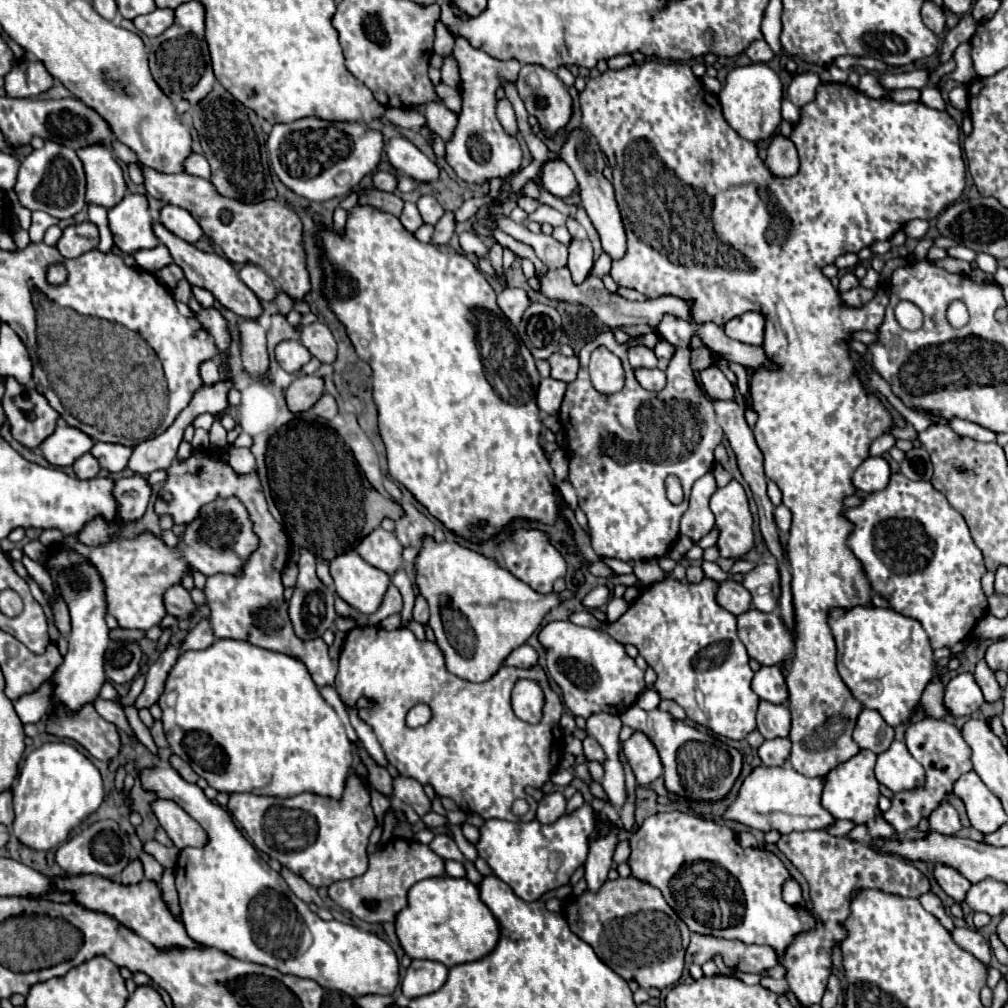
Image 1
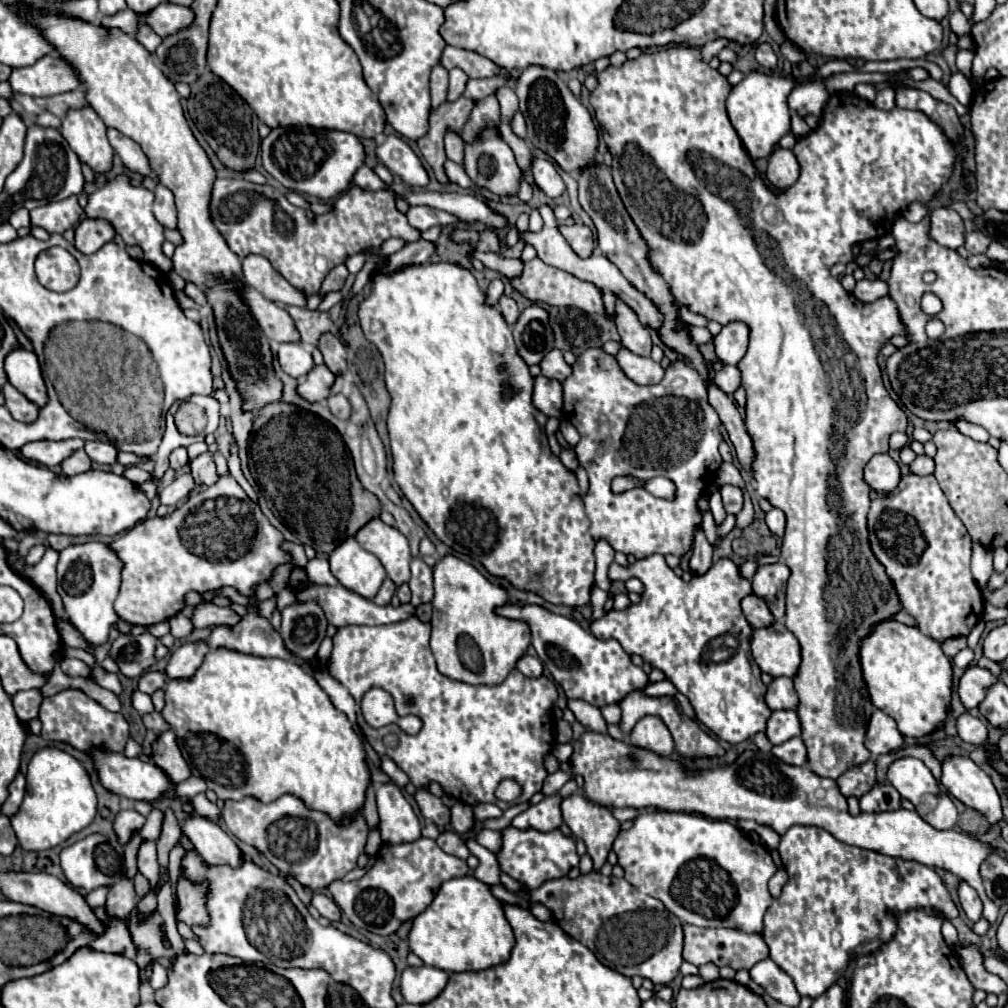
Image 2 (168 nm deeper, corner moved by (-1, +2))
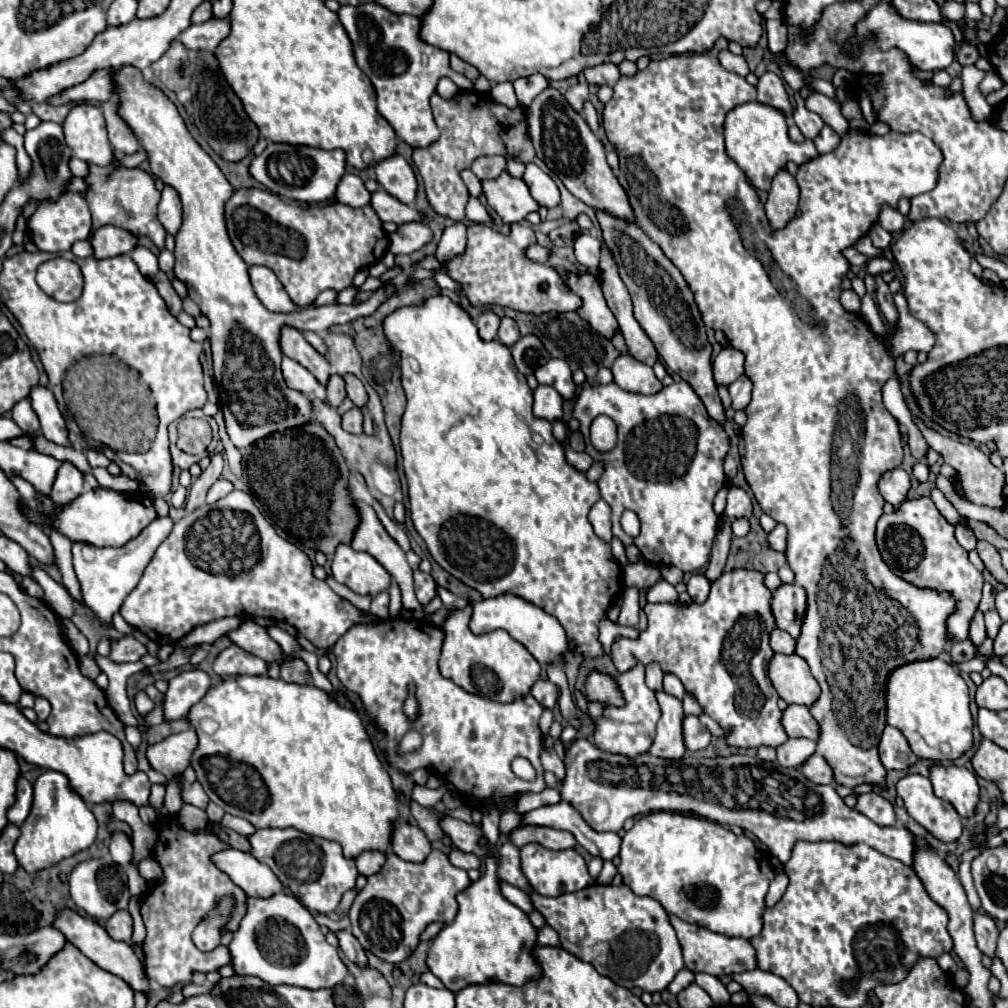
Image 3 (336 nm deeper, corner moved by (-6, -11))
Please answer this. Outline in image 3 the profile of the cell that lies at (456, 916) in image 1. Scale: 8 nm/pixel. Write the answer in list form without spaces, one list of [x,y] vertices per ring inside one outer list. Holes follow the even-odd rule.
[[[492,854],[486,860],[486,874],[472,882],[468,890],[462,890],[456,900],[460,904],[458,916],[432,940],[426,960],[430,972],[438,976],[450,992],[456,994],[470,984],[490,982],[522,986],[542,976],[542,968],[534,958],[538,930],[532,926],[528,914],[502,896]]]

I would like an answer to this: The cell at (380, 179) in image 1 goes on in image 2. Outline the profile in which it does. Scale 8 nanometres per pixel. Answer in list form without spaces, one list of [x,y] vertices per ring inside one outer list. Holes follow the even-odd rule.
[[[363,165],[363,167],[357,169],[357,173],[353,175],[353,183],[359,185],[359,187],[363,187],[363,189],[369,189],[369,191],[379,191],[379,189],[385,189],[387,187],[377,177],[377,173],[371,167],[367,167],[367,165]]]

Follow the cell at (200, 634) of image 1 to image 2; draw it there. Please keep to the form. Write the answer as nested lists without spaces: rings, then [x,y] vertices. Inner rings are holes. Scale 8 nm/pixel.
[[[193,641],[183,643],[177,647],[171,655],[171,661],[167,665],[167,675],[173,677],[191,677],[197,667],[203,663],[203,657],[209,653],[209,645],[205,641]]]

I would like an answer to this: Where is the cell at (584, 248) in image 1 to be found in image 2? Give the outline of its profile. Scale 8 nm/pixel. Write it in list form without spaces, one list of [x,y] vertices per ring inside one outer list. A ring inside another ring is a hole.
[[[559,225],[559,231],[579,257],[589,257],[593,253],[595,239],[593,239],[593,233],[589,227],[585,227],[585,225]]]

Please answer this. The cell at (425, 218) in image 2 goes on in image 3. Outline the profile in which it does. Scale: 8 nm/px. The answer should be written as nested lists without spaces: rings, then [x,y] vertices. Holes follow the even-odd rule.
[[[408,222],[398,226],[396,232],[390,234],[390,252],[392,254],[412,254],[426,246],[432,240],[432,232],[428,226],[420,222]]]

